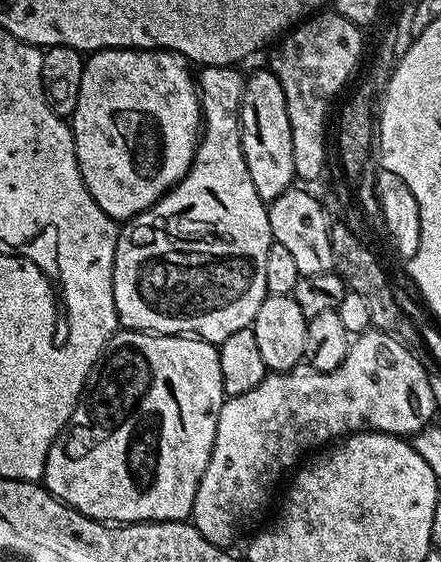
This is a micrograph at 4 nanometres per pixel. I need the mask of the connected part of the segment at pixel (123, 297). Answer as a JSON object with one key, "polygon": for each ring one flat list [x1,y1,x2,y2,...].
{"polygon":[[238,66,203,67,197,75,199,88,199,105,201,108,201,138,195,149,195,160,187,170,187,176,167,194,163,195,149,210,134,215,119,227,119,240,115,246,115,260,113,261,113,301,119,314,120,328,133,331,149,331,157,335,185,335,197,339,204,339,206,343,220,344,229,337,229,333,237,333,237,329,250,327,255,321,257,309,261,309,263,300,267,298,265,285,265,253,271,244,271,230,267,216,268,204,253,189,253,177,249,177,249,169,245,165,243,146,239,136,239,106,243,96,245,82,244,72,239,72]]}

